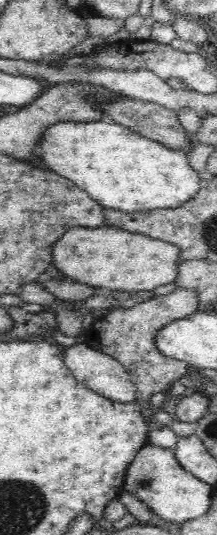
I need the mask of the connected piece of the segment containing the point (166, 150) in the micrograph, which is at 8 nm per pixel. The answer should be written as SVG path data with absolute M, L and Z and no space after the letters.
M113 121L59 122L45 130L40 146L40 165L69 179L105 208L127 213L177 209L195 198L201 189L199 171L191 165L186 151L167 147Z

